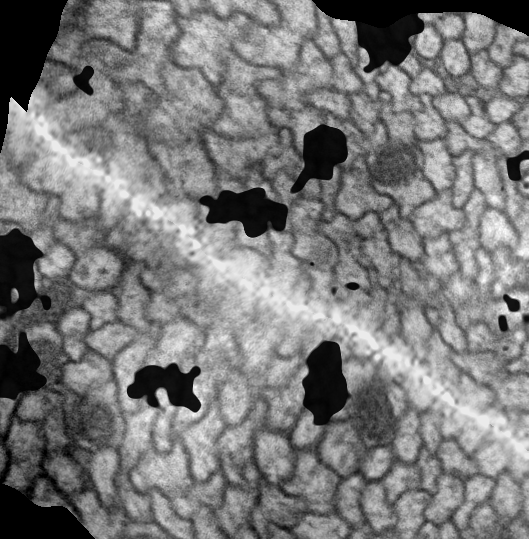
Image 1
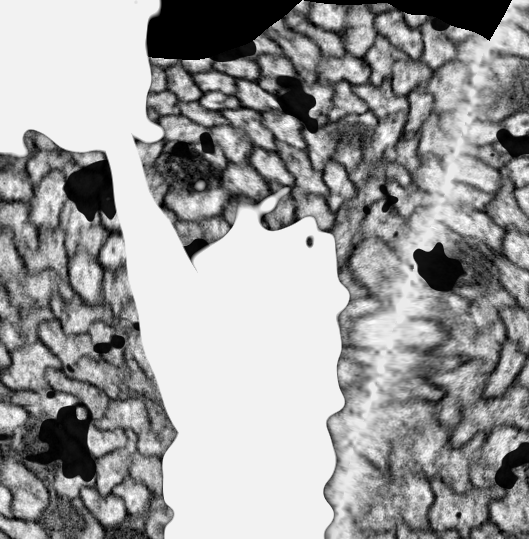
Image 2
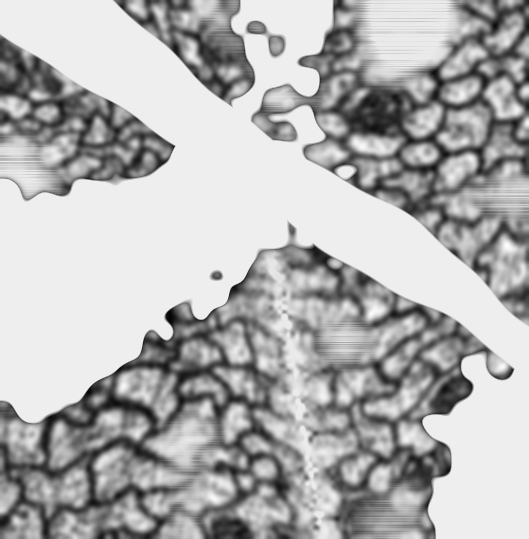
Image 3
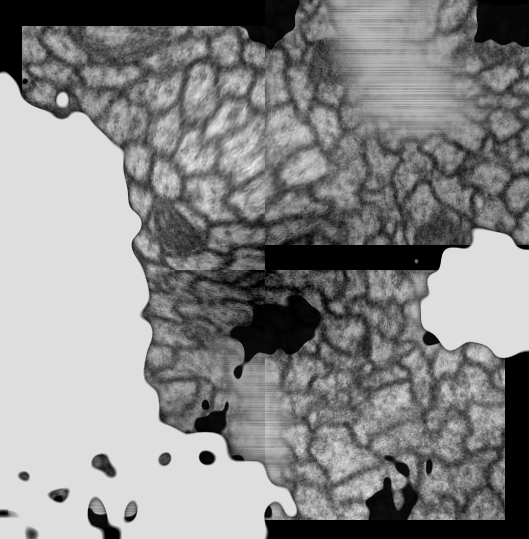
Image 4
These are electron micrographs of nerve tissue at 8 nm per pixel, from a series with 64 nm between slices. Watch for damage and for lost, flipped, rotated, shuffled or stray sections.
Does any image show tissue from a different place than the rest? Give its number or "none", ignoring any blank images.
none

